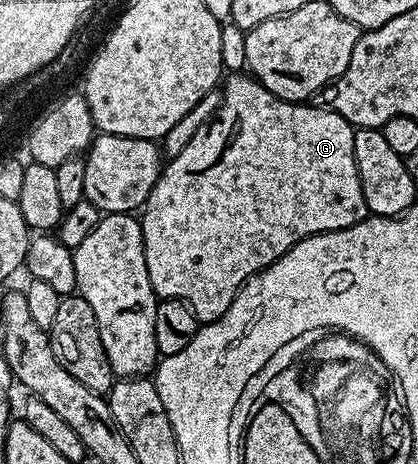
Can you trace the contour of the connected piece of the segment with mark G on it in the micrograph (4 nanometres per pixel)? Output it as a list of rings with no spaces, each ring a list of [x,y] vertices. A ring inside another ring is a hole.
[[[233,74],[224,81],[220,89],[221,101],[215,114],[199,130],[195,130],[195,138],[179,150],[177,156],[172,157],[162,167],[161,176],[155,182],[151,194],[146,198],[143,211],[140,213],[141,233],[145,243],[145,257],[147,258],[147,274],[151,278],[153,292],[161,300],[182,300],[195,313],[201,324],[209,324],[212,320],[225,313],[227,306],[235,298],[235,294],[257,272],[262,272],[271,266],[291,246],[295,246],[308,236],[318,236],[320,232],[334,232],[355,226],[366,216],[370,215],[367,202],[363,198],[363,186],[359,182],[359,174],[355,166],[355,146],[353,145],[352,124],[333,111],[328,106],[316,108],[313,102],[298,102],[296,100],[281,100],[271,90],[267,90],[257,79],[249,74]]]

